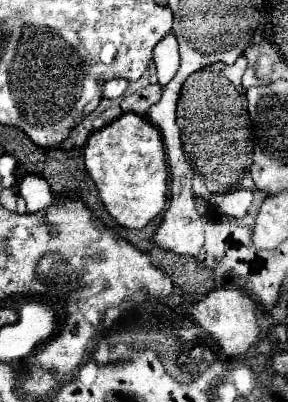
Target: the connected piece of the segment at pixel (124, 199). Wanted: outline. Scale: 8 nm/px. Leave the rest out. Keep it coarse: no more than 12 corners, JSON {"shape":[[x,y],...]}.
{"shape":[[146,118],[94,132],[84,158],[120,226],[168,196],[164,146]]}

